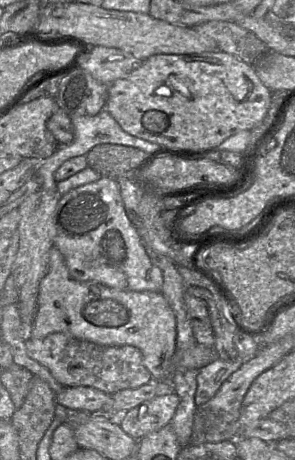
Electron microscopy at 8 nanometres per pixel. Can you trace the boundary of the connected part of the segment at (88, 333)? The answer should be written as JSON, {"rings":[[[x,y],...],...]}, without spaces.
{"rings":[[[53,246],[50,251],[49,271],[39,285],[38,308],[31,338],[42,339],[49,334],[60,332],[102,346],[136,347],[142,353],[143,364],[153,377],[152,380],[171,382],[171,361],[176,351],[176,319],[163,294],[125,291],[93,281],[76,281],[71,278],[63,255]]]}

